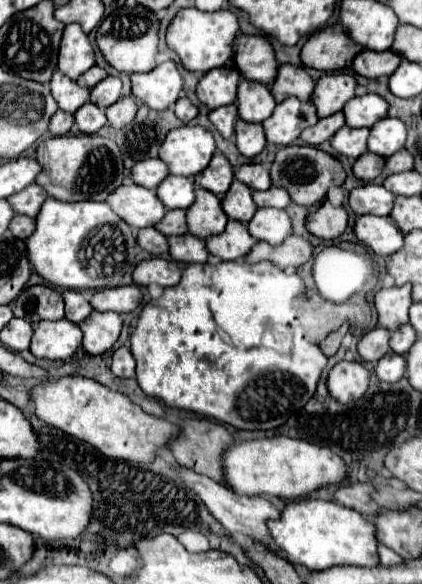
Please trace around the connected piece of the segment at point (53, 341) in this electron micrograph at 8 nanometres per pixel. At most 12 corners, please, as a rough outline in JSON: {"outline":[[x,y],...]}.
{"outline":[[69,319],[41,321],[31,339],[39,359],[63,361],[81,347]]}

